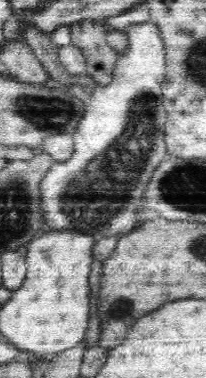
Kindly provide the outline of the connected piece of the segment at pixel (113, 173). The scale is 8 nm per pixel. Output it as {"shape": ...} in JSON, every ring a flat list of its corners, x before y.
{"shape":[[148,21,134,24,126,30,129,44,124,54,120,54,114,70,114,80,108,86,97,86,85,99,85,111,73,134,74,153,66,161,56,162,50,172,40,182,41,207,44,223,50,222,50,230,89,234,96,240,110,238,116,234,125,235,137,224,137,208,151,176,156,168,167,159,165,134,167,112,162,102,162,82,166,76,166,47,160,37,158,25]]}

